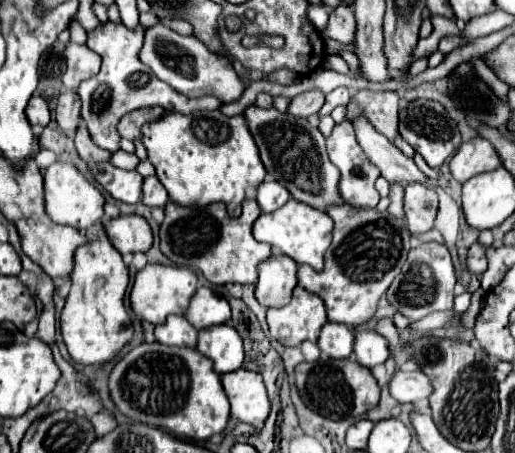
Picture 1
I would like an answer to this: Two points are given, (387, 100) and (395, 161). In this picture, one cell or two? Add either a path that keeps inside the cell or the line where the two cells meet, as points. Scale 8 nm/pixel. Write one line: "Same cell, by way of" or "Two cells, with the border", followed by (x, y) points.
Two cells, with the border (351, 120), (359, 114), (363, 114), (376, 131), (379, 131), (393, 142)

